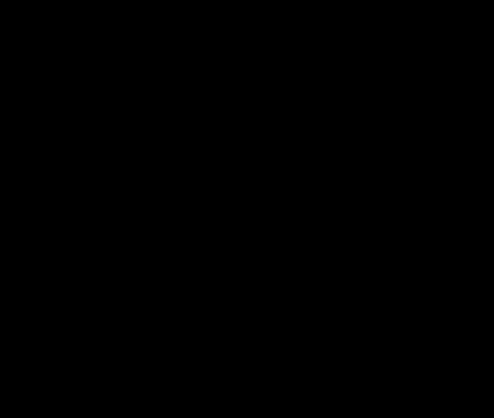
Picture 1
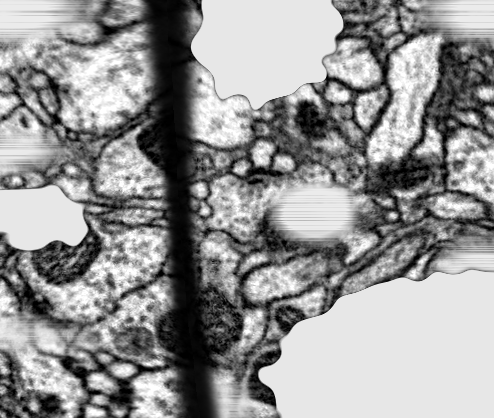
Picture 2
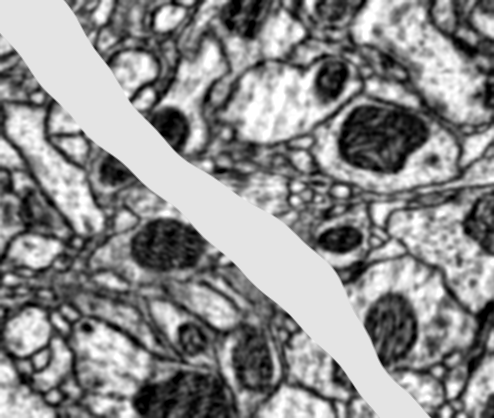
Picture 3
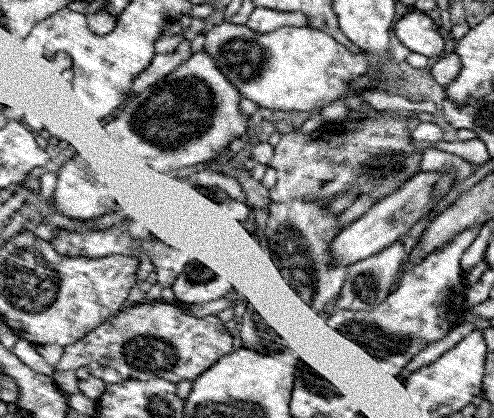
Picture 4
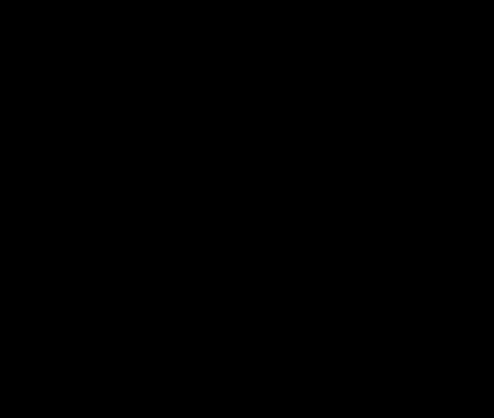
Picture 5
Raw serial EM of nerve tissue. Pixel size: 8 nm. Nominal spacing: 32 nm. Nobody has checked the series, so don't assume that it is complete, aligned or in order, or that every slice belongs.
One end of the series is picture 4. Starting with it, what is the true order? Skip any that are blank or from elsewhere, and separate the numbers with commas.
4, 2, 3

